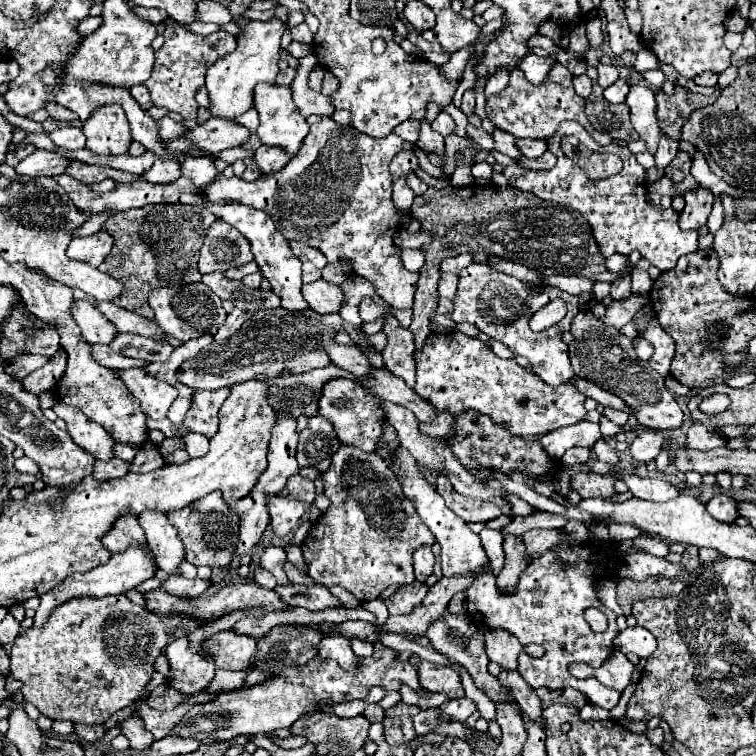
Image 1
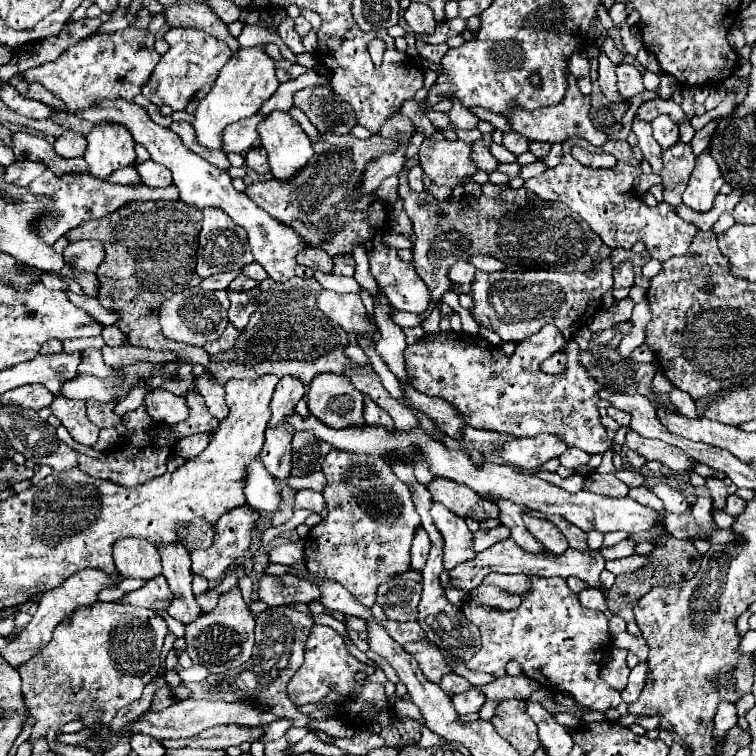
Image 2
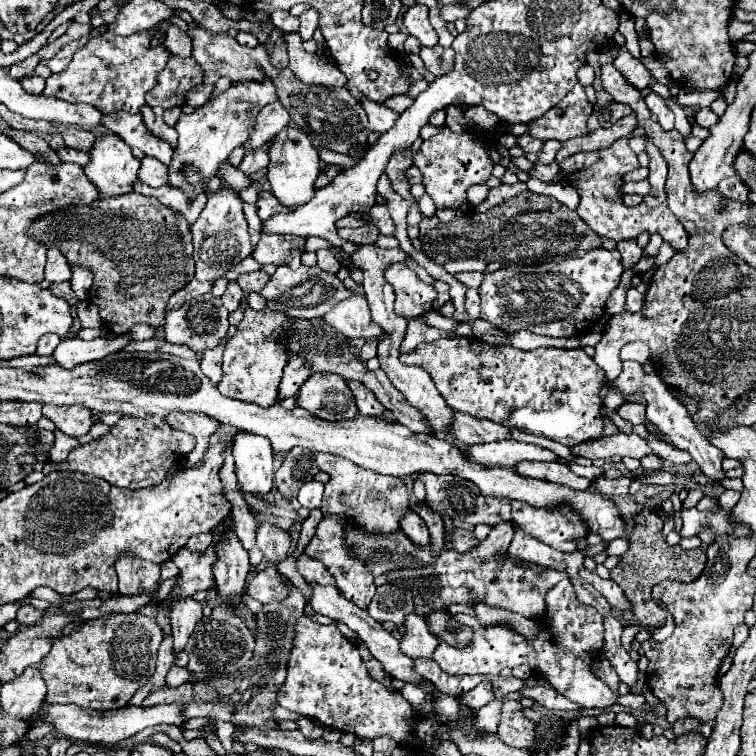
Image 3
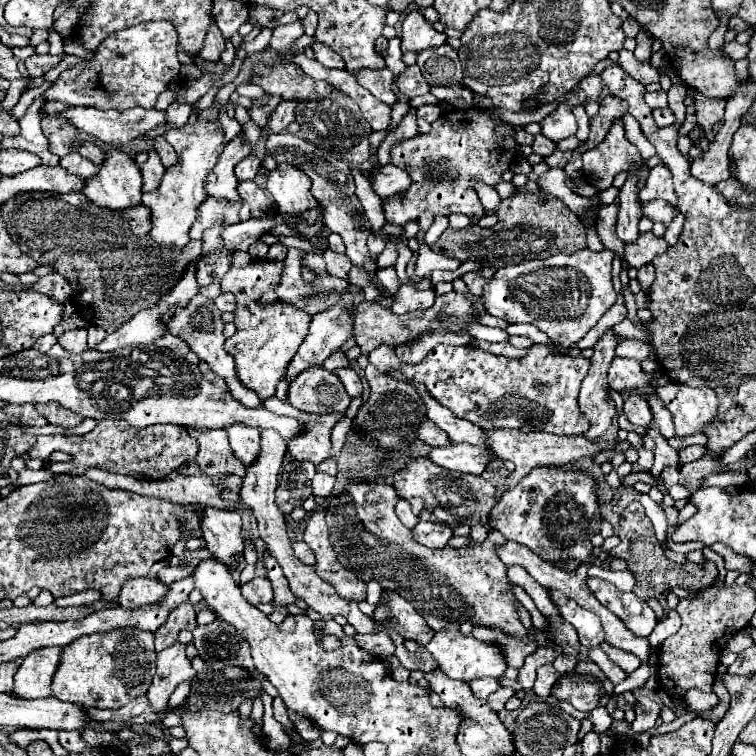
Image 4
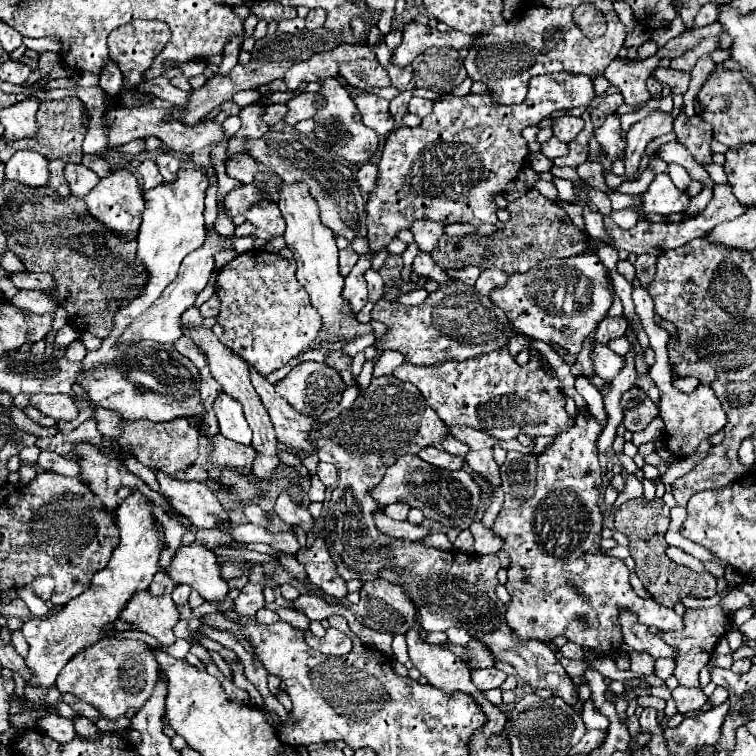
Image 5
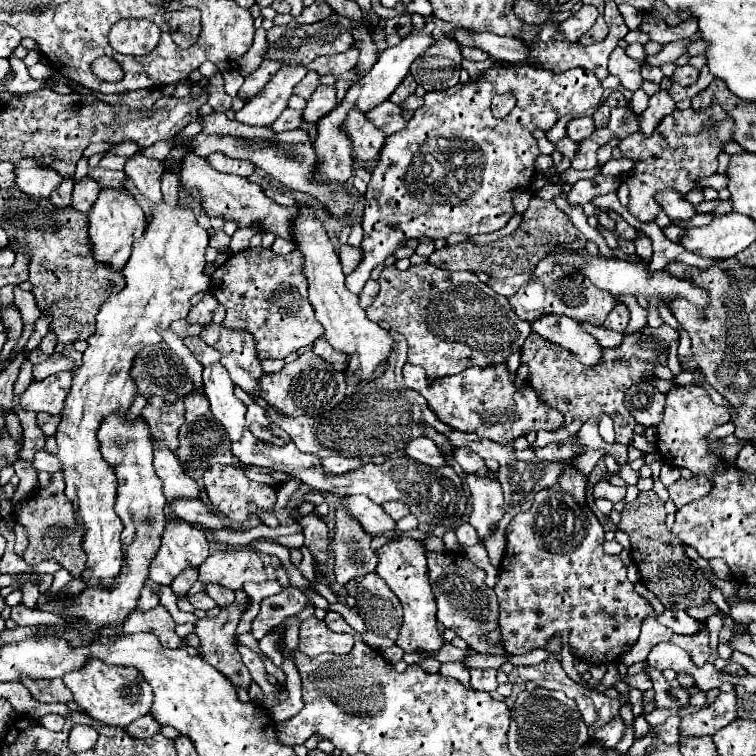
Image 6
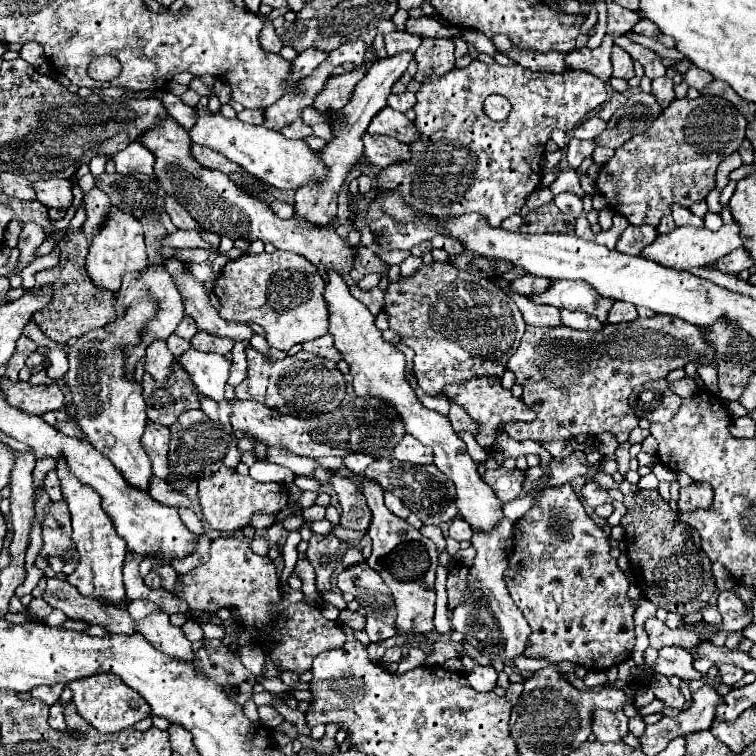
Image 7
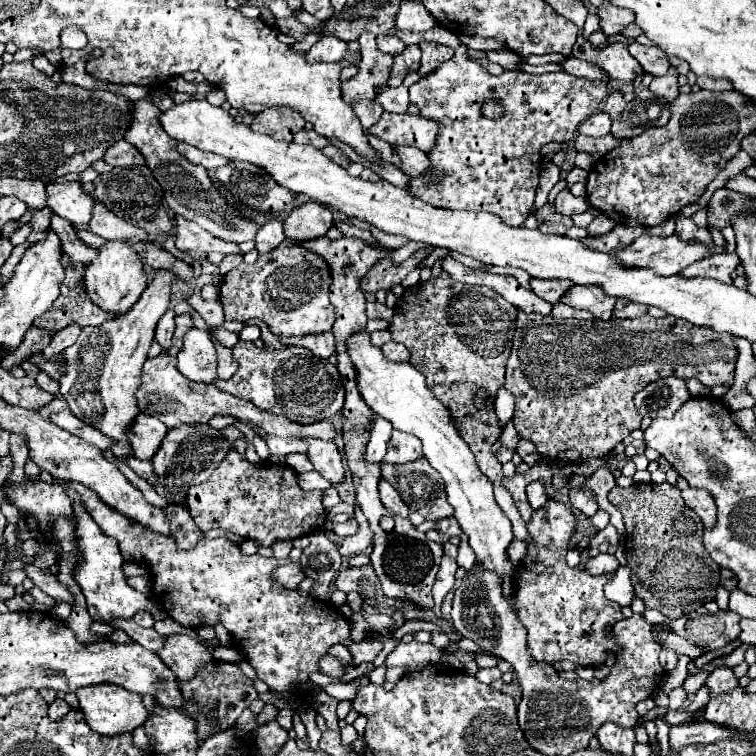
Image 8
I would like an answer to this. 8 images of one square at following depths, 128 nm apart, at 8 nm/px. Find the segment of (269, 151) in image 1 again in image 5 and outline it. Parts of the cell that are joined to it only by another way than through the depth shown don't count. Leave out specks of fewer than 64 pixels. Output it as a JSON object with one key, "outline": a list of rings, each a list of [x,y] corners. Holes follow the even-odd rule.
{"outline":[[[234,156],[232,162],[226,164],[226,174],[242,184],[254,182],[254,176],[258,172],[258,162],[252,156]]]}

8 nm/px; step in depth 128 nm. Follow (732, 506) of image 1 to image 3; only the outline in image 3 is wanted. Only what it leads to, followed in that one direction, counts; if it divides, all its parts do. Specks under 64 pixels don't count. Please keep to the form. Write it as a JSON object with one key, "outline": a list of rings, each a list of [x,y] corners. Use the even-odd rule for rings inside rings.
{"outline":[[[624,362],[622,374],[614,380],[614,384],[616,384],[616,388],[618,388],[620,392],[624,392],[624,394],[642,394],[642,396],[646,398],[646,402],[648,402],[648,412],[646,412],[648,420],[650,420],[652,424],[656,424],[656,426],[660,428],[660,432],[664,432],[666,436],[670,436],[670,440],[674,442],[674,446],[690,452],[690,456],[694,458],[694,462],[700,466],[702,474],[704,474],[708,480],[720,482],[720,480],[724,478],[724,474],[722,474],[722,460],[724,460],[722,452],[720,452],[716,446],[712,446],[712,444],[706,440],[706,436],[702,436],[702,432],[700,432],[700,430],[696,428],[696,424],[692,422],[692,416],[688,416],[688,410],[684,408],[684,404],[680,404],[680,402],[668,392],[668,386],[660,380],[660,376],[658,376],[656,372],[646,374],[646,372],[642,372],[642,366],[640,366],[640,364],[636,364],[636,362]]]}

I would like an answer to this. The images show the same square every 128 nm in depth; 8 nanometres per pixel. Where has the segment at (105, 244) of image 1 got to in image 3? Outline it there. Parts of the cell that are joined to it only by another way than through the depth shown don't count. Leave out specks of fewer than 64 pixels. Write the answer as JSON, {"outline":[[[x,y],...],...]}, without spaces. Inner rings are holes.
{"outline":[[[80,264],[72,266],[72,280],[70,280],[70,284],[72,284],[72,290],[74,290],[78,300],[86,300],[88,298],[88,290],[92,286],[92,280],[94,280],[94,272],[90,268],[80,266]]]}

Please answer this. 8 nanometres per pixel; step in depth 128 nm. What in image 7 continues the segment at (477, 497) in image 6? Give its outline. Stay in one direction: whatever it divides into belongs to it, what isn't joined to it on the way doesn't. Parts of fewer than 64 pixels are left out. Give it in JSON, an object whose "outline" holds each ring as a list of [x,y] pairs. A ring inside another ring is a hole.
{"outline":[[[502,518],[500,524],[492,532],[476,530],[470,538],[470,544],[476,548],[476,558],[468,574],[468,592],[466,592],[466,604],[460,604],[452,612],[452,626],[456,632],[462,632],[474,648],[478,648],[482,654],[490,652],[492,658],[500,660],[512,660],[514,656],[524,652],[524,644],[528,642],[528,622],[524,620],[518,606],[512,602],[508,588],[504,584],[504,568],[508,566],[506,554],[504,554],[504,542],[508,536],[512,536],[514,524],[508,518]]]}

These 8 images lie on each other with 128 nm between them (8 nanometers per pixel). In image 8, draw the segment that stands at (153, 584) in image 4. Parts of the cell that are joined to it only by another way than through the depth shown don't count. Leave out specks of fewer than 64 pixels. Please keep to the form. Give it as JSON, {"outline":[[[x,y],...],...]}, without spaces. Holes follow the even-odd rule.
{"outline":[[[174,634],[166,638],[164,646],[158,650],[158,656],[168,668],[172,668],[172,672],[176,672],[178,680],[184,682],[196,674],[200,664],[206,664],[206,660],[212,658],[212,650],[190,636]]]}

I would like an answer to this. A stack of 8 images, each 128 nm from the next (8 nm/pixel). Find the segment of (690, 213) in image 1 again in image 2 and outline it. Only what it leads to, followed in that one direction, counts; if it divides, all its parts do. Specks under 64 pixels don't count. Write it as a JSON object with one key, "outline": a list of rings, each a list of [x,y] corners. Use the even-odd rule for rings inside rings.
{"outline":[[[706,150],[696,158],[696,168],[682,194],[682,202],[696,212],[708,212],[722,184],[724,178],[720,176],[718,164],[712,160],[710,152]]]}

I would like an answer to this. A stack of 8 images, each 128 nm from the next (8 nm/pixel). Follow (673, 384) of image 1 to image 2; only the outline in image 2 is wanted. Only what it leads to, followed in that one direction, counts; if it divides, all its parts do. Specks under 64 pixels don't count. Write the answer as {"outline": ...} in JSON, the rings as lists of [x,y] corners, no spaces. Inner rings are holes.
{"outline":[[[658,370],[652,382],[652,390],[656,393],[664,394],[668,393],[672,388],[674,388],[674,385],[671,381],[664,375],[662,370]]]}

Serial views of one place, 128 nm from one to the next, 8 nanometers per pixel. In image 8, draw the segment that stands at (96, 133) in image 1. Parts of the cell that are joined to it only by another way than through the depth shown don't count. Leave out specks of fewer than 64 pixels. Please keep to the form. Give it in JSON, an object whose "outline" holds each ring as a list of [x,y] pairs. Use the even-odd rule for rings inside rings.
{"outline":[[[108,240],[104,246],[98,250],[98,256],[86,266],[84,272],[84,284],[86,292],[92,298],[94,304],[100,308],[114,312],[116,316],[128,312],[132,304],[140,298],[140,294],[146,288],[146,272],[144,272],[144,262],[140,254],[134,250],[132,244],[126,244],[126,240]]]}

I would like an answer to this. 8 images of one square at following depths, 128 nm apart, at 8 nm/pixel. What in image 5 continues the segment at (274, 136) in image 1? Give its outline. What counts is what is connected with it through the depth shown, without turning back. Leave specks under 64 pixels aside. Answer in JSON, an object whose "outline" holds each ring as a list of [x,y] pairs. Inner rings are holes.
{"outline":[[[282,182],[278,190],[278,208],[282,210],[282,216],[286,220],[284,240],[298,264],[296,278],[310,294],[312,306],[320,312],[328,332],[336,332],[336,336],[344,336],[344,340],[354,340],[354,336],[358,334],[372,332],[370,324],[360,324],[356,316],[348,316],[348,304],[344,304],[342,298],[344,278],[338,272],[338,248],[334,242],[334,234],[320,222],[320,212],[316,208],[316,200],[312,200],[308,192],[308,186]]]}

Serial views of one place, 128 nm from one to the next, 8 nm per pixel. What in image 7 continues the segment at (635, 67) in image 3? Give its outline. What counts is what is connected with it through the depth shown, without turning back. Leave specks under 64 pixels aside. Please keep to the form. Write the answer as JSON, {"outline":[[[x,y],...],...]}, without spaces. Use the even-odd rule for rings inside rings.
{"outline":[[[690,66],[690,70],[684,74],[684,82],[686,82],[690,88],[696,88],[696,90],[708,86],[708,82],[710,82],[712,78],[714,78],[712,74],[708,74],[708,72],[704,72],[704,70],[696,68],[696,66]]]}

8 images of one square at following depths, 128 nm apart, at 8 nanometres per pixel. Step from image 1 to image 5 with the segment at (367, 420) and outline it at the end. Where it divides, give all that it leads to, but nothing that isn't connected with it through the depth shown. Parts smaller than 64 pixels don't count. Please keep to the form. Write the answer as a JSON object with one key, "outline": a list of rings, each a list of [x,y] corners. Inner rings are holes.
{"outline":[[[300,362],[292,368],[292,372],[276,384],[276,392],[298,412],[306,414],[306,416],[320,416],[326,410],[332,410],[338,406],[342,392],[346,390],[346,384],[342,382],[340,374],[326,366],[326,364],[318,364],[318,362]]]}

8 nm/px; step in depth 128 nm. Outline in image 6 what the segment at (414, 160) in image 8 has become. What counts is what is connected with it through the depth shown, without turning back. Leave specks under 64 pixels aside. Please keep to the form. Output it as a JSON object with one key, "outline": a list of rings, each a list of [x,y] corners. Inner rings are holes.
{"outline":[[[350,110],[344,124],[344,132],[352,142],[352,154],[360,160],[374,160],[380,154],[380,146],[384,146],[384,132],[376,130],[360,110]]]}

